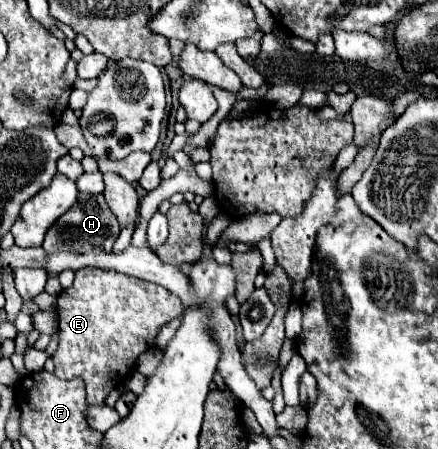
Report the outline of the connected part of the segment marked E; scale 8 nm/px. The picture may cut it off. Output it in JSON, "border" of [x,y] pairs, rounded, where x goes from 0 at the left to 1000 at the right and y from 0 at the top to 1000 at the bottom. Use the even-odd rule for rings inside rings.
{"border":[[[196,595],[178,599],[169,630],[160,644],[146,644],[132,653],[132,777],[119,791],[123,804],[123,835],[132,844],[169,844],[183,840],[196,853],[201,871],[201,902],[237,902],[237,889],[247,875],[279,849],[288,844],[306,817],[311,800],[342,773],[356,768],[356,746],[370,724],[393,715],[420,693],[411,666],[388,653],[379,639],[324,626],[269,604],[242,604],[242,599],[219,599],[219,595]]]}

